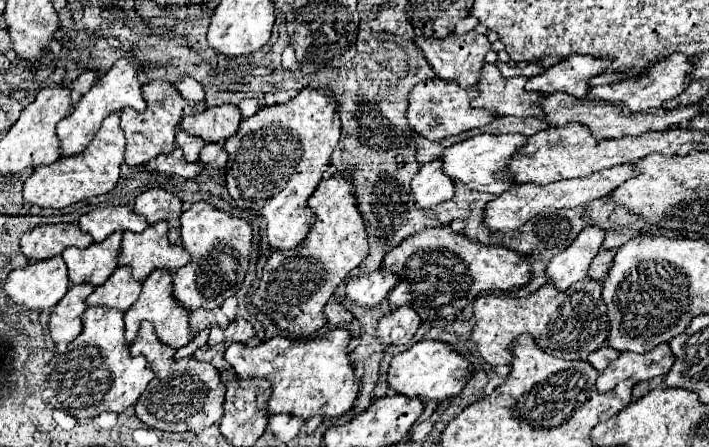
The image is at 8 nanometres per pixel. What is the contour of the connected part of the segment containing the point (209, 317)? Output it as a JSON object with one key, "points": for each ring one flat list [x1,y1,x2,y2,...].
{"points":[[198,309,198,311,192,311,190,313,190,331,192,335,200,333,202,329,210,329,212,325,228,325,228,317,222,313,222,309,214,309,214,311,204,311,204,309]]}

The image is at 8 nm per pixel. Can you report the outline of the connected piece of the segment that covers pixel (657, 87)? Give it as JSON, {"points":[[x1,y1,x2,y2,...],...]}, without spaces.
{"points":[[674,53,662,61,658,61,644,77,640,77,638,81,630,79,630,81,618,81,618,83,610,83,604,87,592,87,586,95,588,101,608,101,608,103,618,103,622,107,628,107,632,113,640,113,646,111,650,107,660,107,664,101,674,99,676,95,680,95,686,87,688,87,688,73,690,69,690,61,686,59,686,55,682,53]]}

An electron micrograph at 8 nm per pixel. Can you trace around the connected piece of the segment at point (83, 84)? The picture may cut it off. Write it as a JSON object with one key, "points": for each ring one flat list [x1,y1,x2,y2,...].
{"points":[[84,71,76,81,72,81,72,85,70,85,70,101,72,101,72,105,76,105,78,101,80,101,80,97,84,95,84,93,88,93,88,89,94,85,94,81,96,81,96,73,92,73,92,71]]}

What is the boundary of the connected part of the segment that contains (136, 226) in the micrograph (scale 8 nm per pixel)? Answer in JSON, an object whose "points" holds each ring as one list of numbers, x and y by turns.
{"points":[[106,207,106,209,94,209,80,217,78,221,80,229,84,233,90,233,94,241,104,241,114,231,134,231,140,233,148,227,146,219,142,215,136,215,130,207]]}

